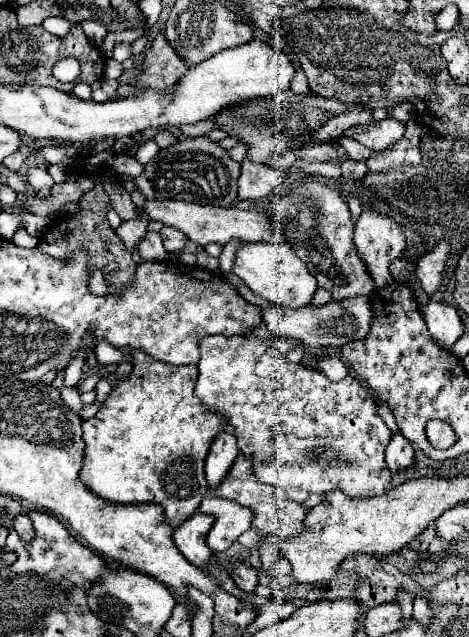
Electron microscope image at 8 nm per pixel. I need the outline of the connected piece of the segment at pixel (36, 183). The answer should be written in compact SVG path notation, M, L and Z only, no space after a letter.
M29 168L27 182L35 192L39 192L43 188L53 188L53 184L55 184L55 180L49 176L49 172L45 168Z

